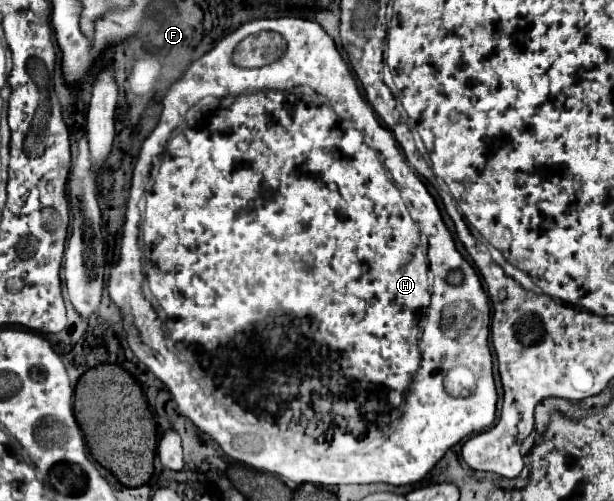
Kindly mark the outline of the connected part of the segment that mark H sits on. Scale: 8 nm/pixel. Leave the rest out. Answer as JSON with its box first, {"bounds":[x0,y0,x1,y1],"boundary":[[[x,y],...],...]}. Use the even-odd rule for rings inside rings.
{"bounds":[108,17,498,485],"boundary":[[[298,17],[248,21],[248,23],[240,25],[238,31],[234,31],[234,33],[226,35],[222,41],[218,41],[218,45],[214,49],[210,49],[210,53],[204,53],[198,61],[194,61],[184,71],[184,75],[176,83],[170,85],[170,89],[166,91],[166,97],[164,97],[160,121],[154,127],[154,131],[146,137],[144,145],[138,153],[138,159],[134,163],[132,187],[130,187],[130,197],[126,203],[126,221],[124,221],[122,237],[120,237],[120,259],[116,263],[112,263],[112,267],[110,267],[108,295],[122,313],[122,323],[124,323],[126,341],[128,341],[130,349],[134,351],[138,361],[144,363],[148,367],[148,371],[152,371],[166,385],[167,391],[172,395],[172,399],[177,405],[178,413],[188,417],[202,433],[208,433],[222,447],[224,453],[228,451],[226,455],[230,459],[242,461],[244,465],[250,465],[260,472],[276,475],[282,480],[290,480],[294,483],[322,483],[322,485],[340,485],[340,483],[410,485],[410,483],[420,481],[444,457],[444,453],[452,445],[456,445],[458,441],[462,441],[474,433],[488,429],[495,419],[498,395],[494,377],[492,377],[491,347],[488,347],[491,308],[488,295],[482,289],[480,277],[472,269],[472,265],[456,251],[452,233],[444,225],[434,197],[428,193],[424,183],[414,175],[412,167],[408,167],[394,135],[380,123],[374,109],[362,97],[362,93],[356,85],[356,79],[352,77],[348,65],[340,57],[334,41],[328,37],[328,33],[316,21],[306,21],[306,19],[298,19]],[[260,31],[278,31],[286,39],[286,45],[288,45],[284,55],[276,63],[258,67],[258,69],[240,69],[240,67],[232,65],[230,57],[232,57],[234,47],[250,33],[260,33]],[[294,87],[296,89],[310,87],[314,93],[312,95],[298,93],[296,95],[298,97],[296,113],[290,113],[286,109],[288,99],[290,99],[288,93]],[[151,169],[154,185],[152,185],[152,191],[146,193],[146,213],[144,213],[143,219],[138,203],[144,198],[145,194],[143,193],[146,191]],[[452,269],[460,269],[464,273],[464,281],[460,285],[450,285],[446,281],[446,275]],[[154,305],[156,305],[156,309],[164,311],[166,319],[161,318],[159,312],[154,313]],[[158,319],[164,322],[169,351],[166,349],[162,323]],[[454,365],[466,365],[476,375],[476,389],[472,395],[450,397],[444,391],[442,379]],[[372,389],[388,389],[389,393],[380,399],[372,399],[372,395],[374,395]],[[224,393],[246,393],[246,405],[242,407],[231,396]],[[405,398],[404,415],[398,421],[398,419],[394,419],[396,409],[402,403],[405,404]],[[282,413],[292,415],[292,417],[320,415],[318,417],[320,421],[314,421],[316,423],[314,427],[318,429],[314,433],[320,433],[322,440],[306,439],[302,430],[293,430],[293,421]]]}

